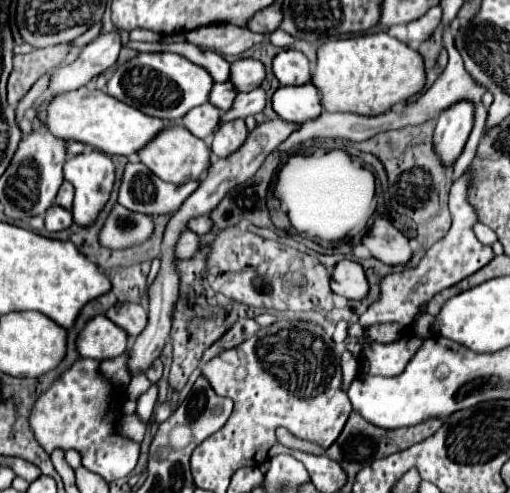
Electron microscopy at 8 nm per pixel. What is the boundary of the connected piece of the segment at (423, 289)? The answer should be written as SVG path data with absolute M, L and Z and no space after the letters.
M467 169L451 187L449 211L453 215L453 225L451 225L449 233L445 235L445 239L437 241L437 245L433 245L425 253L425 257L421 259L421 263L417 267L409 267L401 273L391 273L381 281L379 301L371 303L369 309L359 319L359 325L363 329L369 329L377 323L399 323L401 327L407 327L411 323L413 315L419 311L419 307L425 301L429 301L439 291L473 275L475 271L479 271L493 259L493 249L483 245L473 231L473 227L479 223L479 217L477 217L477 211L473 209L473 205L469 203L469 183L471 183L469 177L471 177L471 173Z

